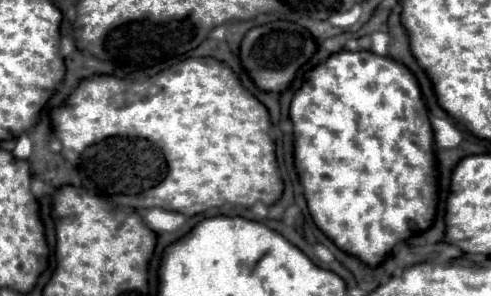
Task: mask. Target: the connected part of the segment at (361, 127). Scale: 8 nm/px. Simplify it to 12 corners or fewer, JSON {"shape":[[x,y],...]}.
{"shape":[[337,52],[291,102],[309,212],[377,268],[433,226],[407,66]]}

